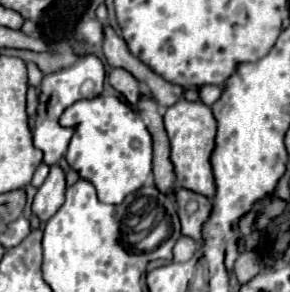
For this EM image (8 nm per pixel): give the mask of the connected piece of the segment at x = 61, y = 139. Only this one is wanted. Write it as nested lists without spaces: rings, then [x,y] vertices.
[[[85,55],[75,65],[43,75],[41,81],[41,93],[39,93],[39,105],[37,105],[37,117],[35,117],[35,129],[33,129],[33,143],[37,149],[45,153],[43,161],[47,165],[55,165],[69,147],[69,137],[73,135],[73,129],[65,129],[59,125],[61,113],[73,105],[79,99],[93,99],[103,93],[103,81],[105,81],[105,65],[97,55]]]

